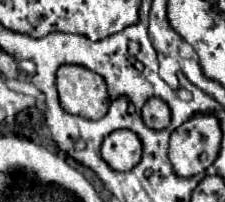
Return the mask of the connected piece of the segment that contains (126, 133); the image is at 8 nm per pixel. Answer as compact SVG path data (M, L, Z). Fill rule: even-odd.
M115 130L101 144L101 158L117 172L135 168L141 160L141 140L131 130Z

